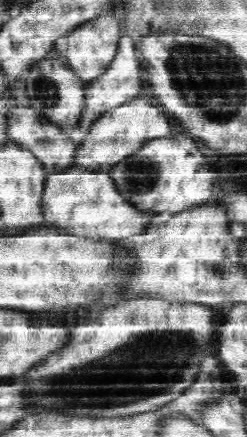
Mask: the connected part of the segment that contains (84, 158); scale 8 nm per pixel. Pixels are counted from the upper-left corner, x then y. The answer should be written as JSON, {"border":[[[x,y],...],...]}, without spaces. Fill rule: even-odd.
{"border":[[[147,88],[111,110],[105,111],[90,125],[89,132],[76,153],[76,165],[80,168],[102,170],[116,165],[132,155],[144,143],[172,133],[172,121],[164,104],[157,103]]]}

